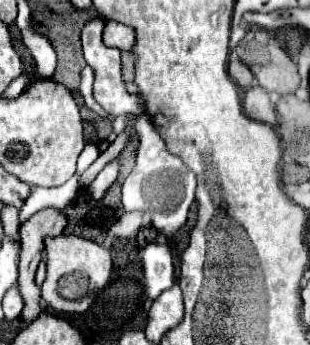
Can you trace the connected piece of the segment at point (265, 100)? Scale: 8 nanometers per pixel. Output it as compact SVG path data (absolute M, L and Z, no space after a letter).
M252 87L244 95L244 113L250 119L276 125L276 109L268 97L268 93L262 87Z

